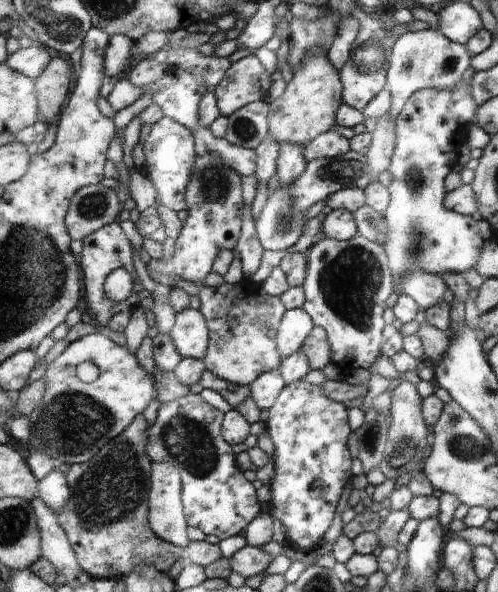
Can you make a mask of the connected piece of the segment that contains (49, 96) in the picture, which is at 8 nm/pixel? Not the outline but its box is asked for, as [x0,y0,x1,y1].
[37,58,72,126]

